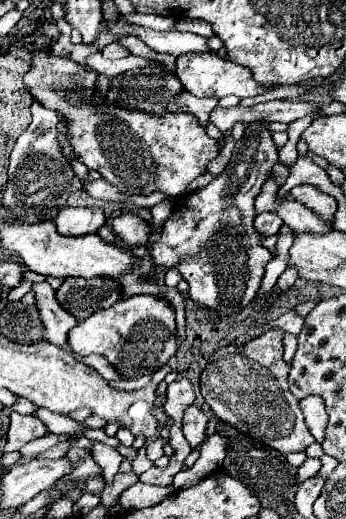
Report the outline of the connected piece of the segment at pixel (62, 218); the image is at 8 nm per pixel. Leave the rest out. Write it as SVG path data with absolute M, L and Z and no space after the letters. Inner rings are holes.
M64 207L56 217L56 227L62 235L80 237L88 233L98 233L106 225L106 215L100 207Z

